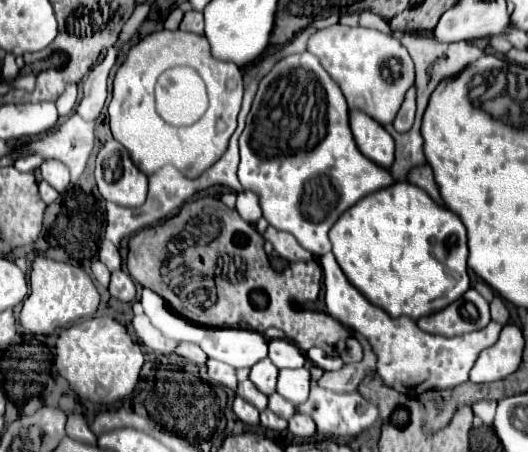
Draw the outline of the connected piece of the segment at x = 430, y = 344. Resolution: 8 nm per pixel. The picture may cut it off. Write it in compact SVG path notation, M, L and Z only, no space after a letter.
M323 254L319 260L323 268L323 284L325 284L325 304L327 312L339 320L343 326L351 328L353 332L359 332L373 348L377 356L377 374L379 378L399 390L409 392L415 390L419 384L425 382L425 390L451 390L469 378L469 370L473 368L477 356L481 350L493 346L503 330L503 324L491 320L483 330L475 330L469 334L445 338L445 336L433 336L423 330L419 330L417 322L411 318L401 316L399 320L391 318L381 308L373 306L343 274L339 268L335 256Z

